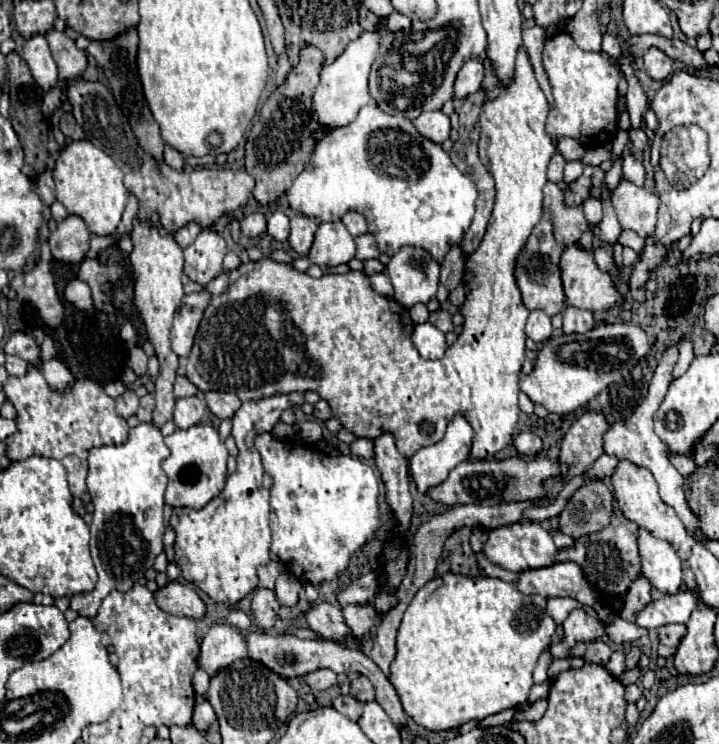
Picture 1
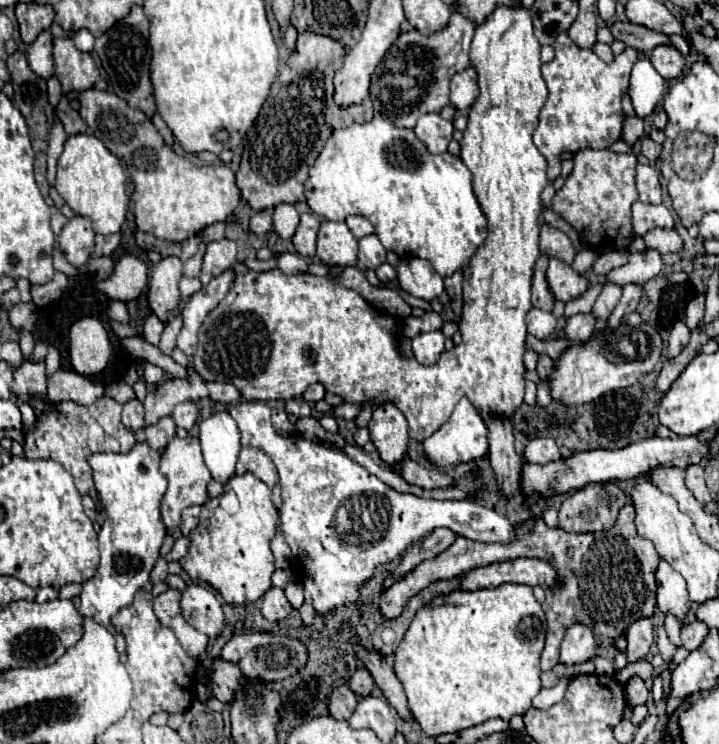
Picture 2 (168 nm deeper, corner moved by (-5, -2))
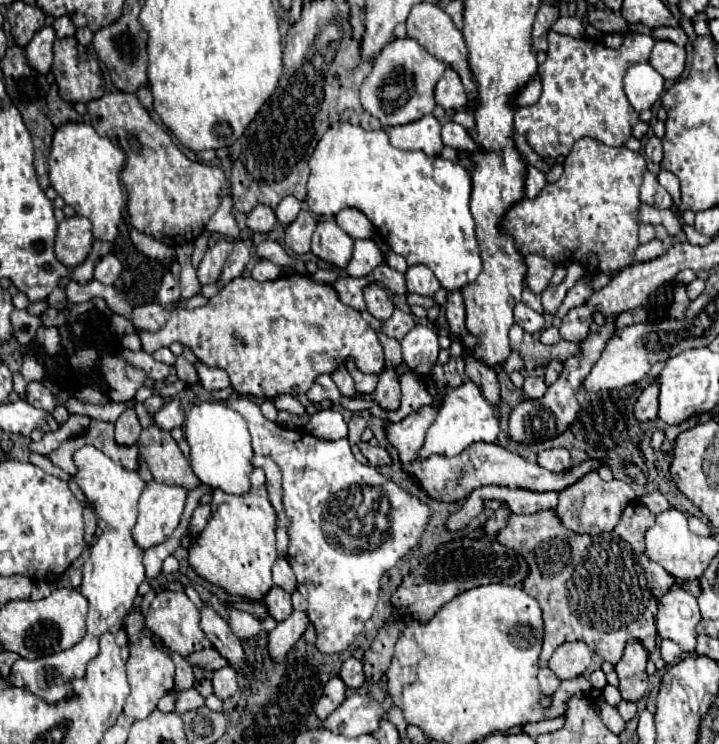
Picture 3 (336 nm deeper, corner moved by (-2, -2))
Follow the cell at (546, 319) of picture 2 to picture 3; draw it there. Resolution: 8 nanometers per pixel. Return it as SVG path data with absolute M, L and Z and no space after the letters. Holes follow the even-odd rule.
M516 303L514 305L514 321L528 333L536 333L544 329L544 317L536 311L532 311L528 305L524 303Z

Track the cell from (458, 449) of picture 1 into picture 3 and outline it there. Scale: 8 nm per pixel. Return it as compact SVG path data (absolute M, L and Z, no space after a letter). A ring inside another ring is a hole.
M468 379L458 387L450 387L450 385L444 385L438 381L434 385L436 385L436 391L442 395L442 405L440 405L440 413L438 413L434 425L428 429L426 443L422 447L424 455L442 453L442 455L452 457L452 455L462 453L468 445L472 445L476 441L486 441L486 443L496 441L498 431L500 431L496 411L474 381Z

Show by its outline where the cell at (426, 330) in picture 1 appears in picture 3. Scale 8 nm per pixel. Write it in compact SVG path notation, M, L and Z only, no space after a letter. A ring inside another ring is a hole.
M428 325L412 327L404 335L400 345L402 345L402 357L406 365L418 375L428 375L440 351L438 335L434 333L433 327Z

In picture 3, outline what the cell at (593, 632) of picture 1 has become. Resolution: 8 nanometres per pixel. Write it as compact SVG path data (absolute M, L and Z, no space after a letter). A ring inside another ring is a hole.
M574 641L574 643L564 643L554 651L548 667L560 681L564 681L580 677L588 669L590 661L592 661L590 649L584 643Z

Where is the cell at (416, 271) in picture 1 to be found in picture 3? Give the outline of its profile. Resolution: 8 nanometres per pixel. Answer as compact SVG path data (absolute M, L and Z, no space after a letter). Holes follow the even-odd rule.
M412 265L412 267L408 267L406 281L408 281L408 293L418 293L418 295L432 297L440 289L440 281L424 265Z

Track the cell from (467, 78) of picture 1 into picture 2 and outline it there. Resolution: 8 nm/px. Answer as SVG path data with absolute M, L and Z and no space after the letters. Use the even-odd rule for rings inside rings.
M475 67L463 69L453 75L451 79L451 105L455 109L467 109L473 105L473 101L479 95L479 85L477 85L477 71Z

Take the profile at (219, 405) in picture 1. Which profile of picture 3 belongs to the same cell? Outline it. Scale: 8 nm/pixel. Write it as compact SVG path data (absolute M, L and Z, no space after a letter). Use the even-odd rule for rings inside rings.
M198 361L196 363L196 371L198 371L198 377L200 377L200 383L208 391L230 387L228 373L224 373L224 369L220 369L220 367L208 367L208 365L204 365L204 363Z

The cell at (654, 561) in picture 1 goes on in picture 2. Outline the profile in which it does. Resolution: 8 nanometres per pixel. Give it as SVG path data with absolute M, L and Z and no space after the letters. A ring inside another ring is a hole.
M659 561L657 573L657 605L663 613L673 613L677 619L683 619L689 611L689 597L685 579L673 571L673 567L667 561Z

